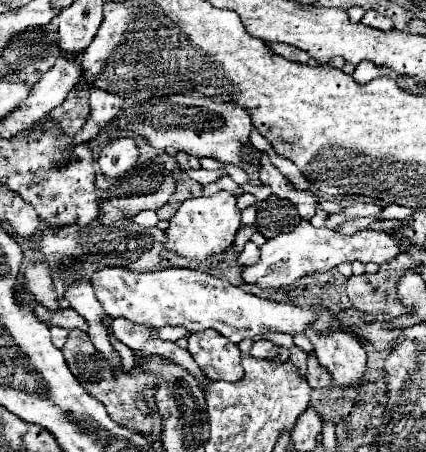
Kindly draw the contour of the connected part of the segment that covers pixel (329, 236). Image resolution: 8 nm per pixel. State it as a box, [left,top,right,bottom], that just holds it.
[243,222,399,288]

